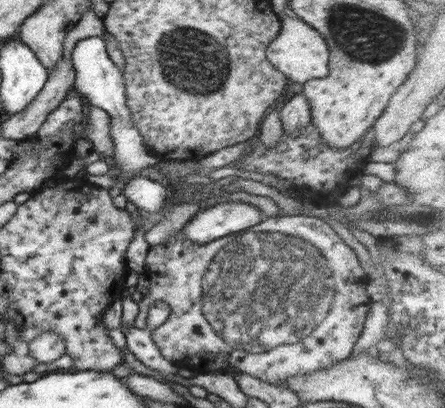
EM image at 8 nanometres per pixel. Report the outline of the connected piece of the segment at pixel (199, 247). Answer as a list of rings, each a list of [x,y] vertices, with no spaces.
[[[276,215],[275,217],[262,219],[256,227],[246,228],[240,234],[223,237],[210,243],[194,243],[184,237],[182,230],[173,234],[157,246],[151,246],[146,258],[146,275],[150,283],[149,292],[139,302],[138,314],[135,318],[136,328],[146,328],[146,318],[148,318],[148,306],[154,302],[162,300],[170,306],[170,316],[168,320],[151,330],[151,337],[159,348],[161,355],[169,361],[180,362],[184,360],[184,366],[190,368],[193,375],[230,372],[248,373],[252,377],[257,377],[261,381],[269,382],[274,386],[281,386],[282,381],[292,379],[298,375],[310,375],[322,368],[334,365],[335,361],[346,360],[353,354],[353,346],[357,343],[358,337],[364,328],[367,313],[372,308],[372,299],[368,297],[365,286],[367,277],[355,254],[355,251],[344,243],[333,228],[323,219],[309,217],[308,215]]]

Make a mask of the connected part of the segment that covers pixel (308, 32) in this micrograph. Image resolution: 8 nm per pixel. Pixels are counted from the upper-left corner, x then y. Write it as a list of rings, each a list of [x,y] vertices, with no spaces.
[[[289,11],[278,15],[281,20],[281,30],[265,48],[266,58],[280,72],[283,72],[290,82],[304,84],[309,80],[325,77],[329,73],[330,54],[329,45],[326,44],[325,38],[310,24],[292,15]]]

